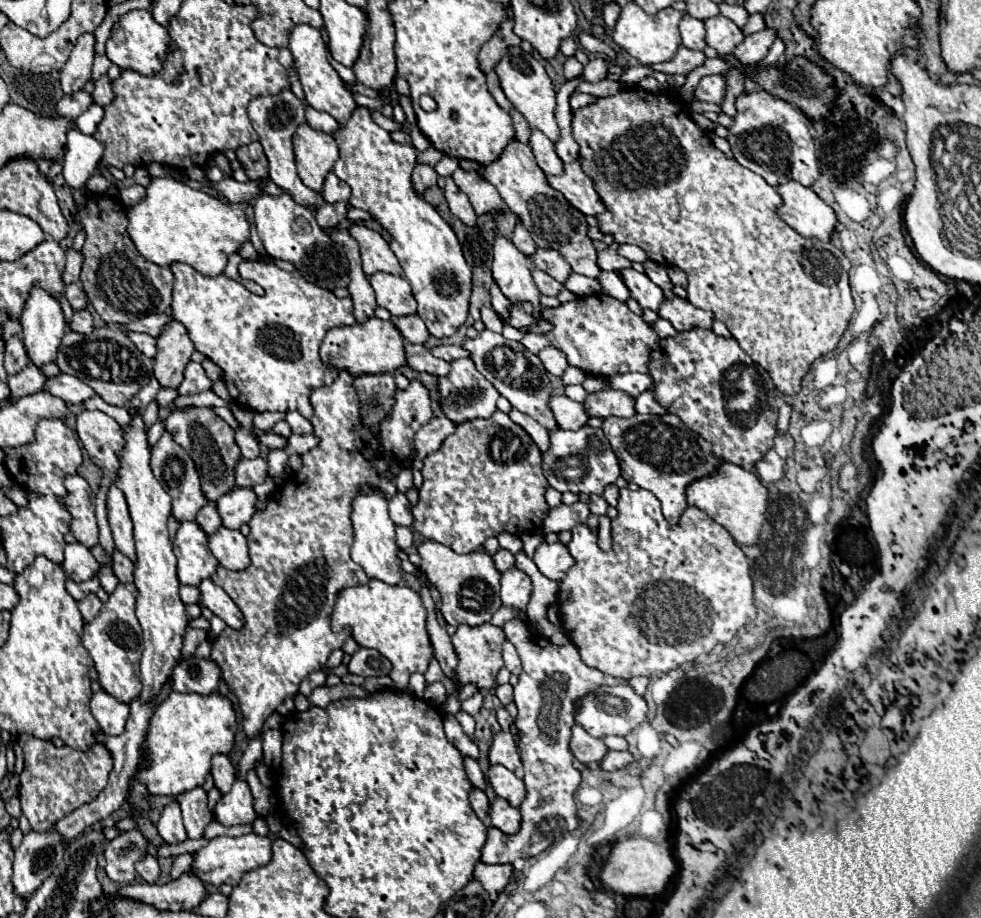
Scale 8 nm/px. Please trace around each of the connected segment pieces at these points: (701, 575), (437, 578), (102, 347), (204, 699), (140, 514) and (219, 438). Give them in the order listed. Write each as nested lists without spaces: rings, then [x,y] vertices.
[[[622,488],[619,492],[617,508],[618,515],[612,520],[612,548],[608,552],[600,550],[598,546],[598,534],[590,530],[590,526],[586,522],[574,526],[572,532],[572,540],[568,544],[568,552],[570,556],[576,560],[576,564],[566,572],[564,580],[558,586],[558,612],[560,612],[560,620],[562,620],[562,628],[566,632],[566,636],[570,638],[570,642],[580,650],[580,658],[582,662],[586,662],[592,668],[598,668],[604,674],[628,680],[632,676],[652,676],[652,674],[660,674],[660,672],[670,672],[678,666],[682,666],[688,660],[696,660],[702,654],[708,654],[716,642],[724,642],[728,644],[732,640],[732,636],[748,622],[752,622],[756,618],[756,608],[754,608],[754,598],[752,598],[752,578],[750,578],[750,564],[748,558],[744,556],[744,552],[740,550],[740,546],[734,542],[734,538],[728,534],[728,530],[724,530],[720,524],[716,524],[706,512],[702,512],[696,506],[688,506],[678,524],[670,524],[660,510],[660,502],[658,498],[648,492],[648,490],[629,490]]]
[[[428,540],[418,546],[418,554],[422,558],[420,572],[438,588],[442,600],[440,612],[448,624],[480,626],[500,608],[500,572],[494,568],[492,558],[486,552],[478,550],[470,554],[456,554],[450,548]]]
[[[110,326],[94,328],[92,334],[66,332],[60,342],[56,364],[62,372],[80,378],[88,384],[104,402],[112,406],[128,406],[128,402],[138,394],[142,386],[148,384],[152,376],[152,360],[148,360],[122,330],[112,330]]]
[[[172,692],[152,714],[148,722],[148,732],[144,738],[144,760],[148,766],[138,768],[134,778],[142,782],[152,796],[180,796],[196,786],[204,784],[206,774],[210,772],[210,758],[218,752],[228,754],[234,744],[236,730],[236,714],[230,700],[212,692],[208,696],[198,694],[178,694]]]
[[[136,412],[130,420],[130,424],[122,430],[124,432],[124,448],[118,452],[118,460],[120,460],[120,470],[116,472],[114,484],[124,492],[126,502],[128,502],[128,510],[134,522],[134,542],[136,542],[136,562],[134,562],[134,586],[138,590],[136,594],[136,616],[138,622],[144,630],[144,654],[142,654],[142,662],[140,662],[140,678],[142,678],[142,700],[150,700],[166,682],[166,678],[172,674],[172,668],[180,656],[180,648],[182,648],[182,636],[186,632],[188,626],[188,616],[184,610],[184,604],[178,596],[178,588],[180,582],[176,578],[176,556],[172,552],[172,542],[170,542],[170,534],[168,534],[168,516],[170,516],[170,496],[160,488],[158,480],[152,474],[150,468],[150,444],[148,444],[148,432],[142,420],[142,414]]]
[[[188,408],[188,410],[172,410],[166,418],[166,430],[172,438],[188,450],[192,460],[196,462],[202,490],[210,502],[228,494],[234,488],[234,466],[240,460],[240,448],[234,442],[234,430],[214,414],[212,408]]]

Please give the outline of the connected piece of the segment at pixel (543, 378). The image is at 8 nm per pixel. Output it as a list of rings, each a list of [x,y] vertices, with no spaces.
[[[484,330],[474,340],[466,340],[462,348],[470,352],[470,358],[476,370],[488,382],[492,382],[492,386],[512,404],[512,408],[532,416],[536,422],[540,422],[548,430],[556,428],[556,420],[552,418],[552,412],[548,410],[548,398],[550,398],[548,372],[544,370],[544,366],[540,366],[540,360],[536,354],[526,350],[520,342],[506,340],[502,334],[496,334],[490,330]]]

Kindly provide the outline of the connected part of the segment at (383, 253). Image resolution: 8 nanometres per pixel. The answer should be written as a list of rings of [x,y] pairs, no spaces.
[[[352,224],[348,228],[350,236],[358,242],[362,254],[362,268],[366,276],[374,272],[388,272],[388,274],[402,274],[398,258],[392,254],[388,242],[374,230]]]

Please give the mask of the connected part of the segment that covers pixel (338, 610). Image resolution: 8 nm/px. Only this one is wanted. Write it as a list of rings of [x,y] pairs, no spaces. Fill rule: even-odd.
[[[370,580],[366,586],[342,590],[330,616],[330,626],[334,632],[350,628],[350,636],[358,646],[374,648],[388,658],[392,662],[390,678],[396,688],[406,688],[410,674],[424,674],[432,658],[432,644],[424,630],[426,610],[422,608],[420,596],[408,586],[390,586],[380,580]]]

